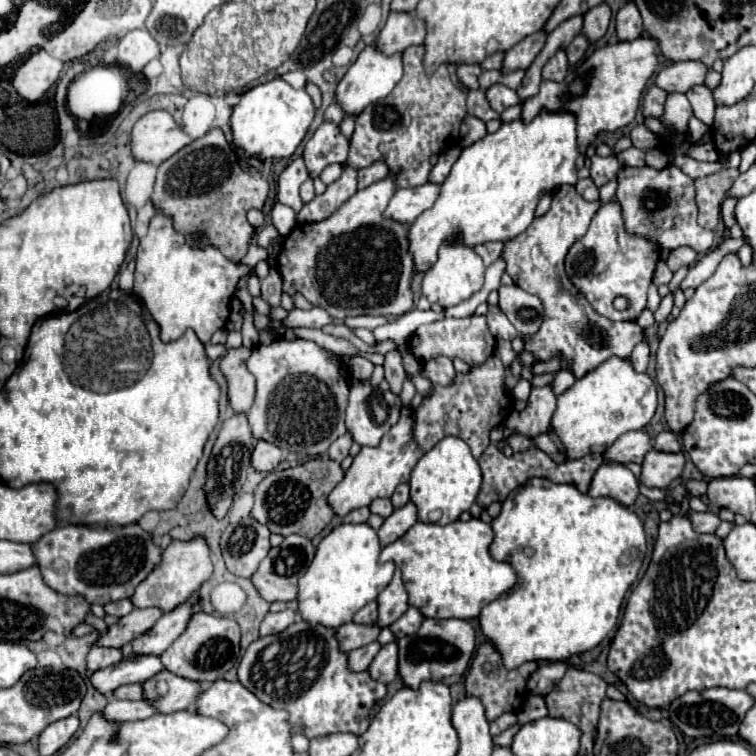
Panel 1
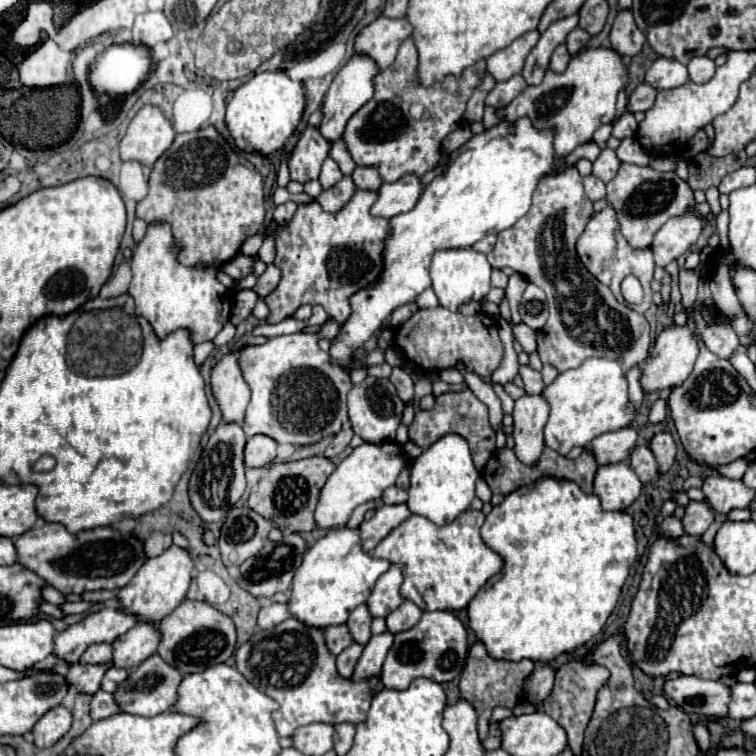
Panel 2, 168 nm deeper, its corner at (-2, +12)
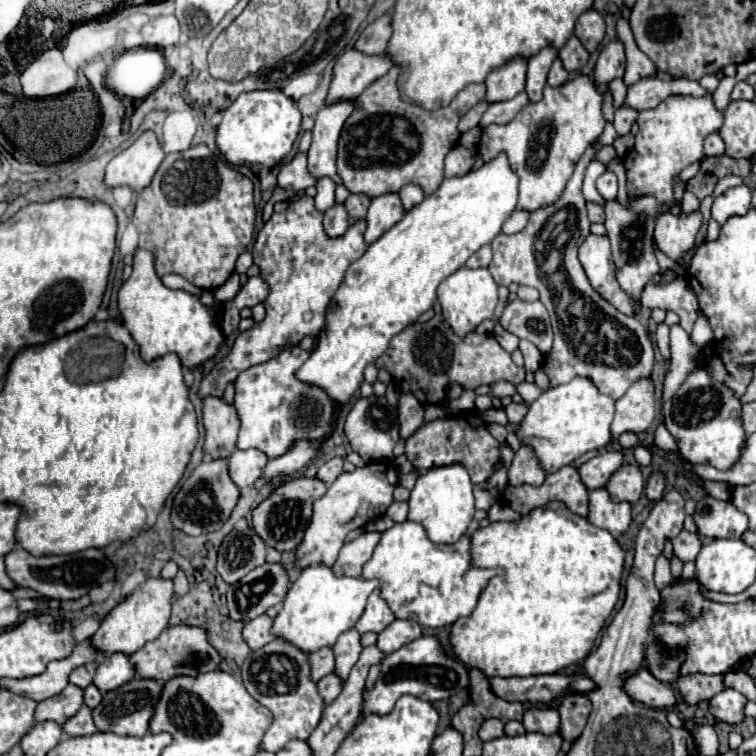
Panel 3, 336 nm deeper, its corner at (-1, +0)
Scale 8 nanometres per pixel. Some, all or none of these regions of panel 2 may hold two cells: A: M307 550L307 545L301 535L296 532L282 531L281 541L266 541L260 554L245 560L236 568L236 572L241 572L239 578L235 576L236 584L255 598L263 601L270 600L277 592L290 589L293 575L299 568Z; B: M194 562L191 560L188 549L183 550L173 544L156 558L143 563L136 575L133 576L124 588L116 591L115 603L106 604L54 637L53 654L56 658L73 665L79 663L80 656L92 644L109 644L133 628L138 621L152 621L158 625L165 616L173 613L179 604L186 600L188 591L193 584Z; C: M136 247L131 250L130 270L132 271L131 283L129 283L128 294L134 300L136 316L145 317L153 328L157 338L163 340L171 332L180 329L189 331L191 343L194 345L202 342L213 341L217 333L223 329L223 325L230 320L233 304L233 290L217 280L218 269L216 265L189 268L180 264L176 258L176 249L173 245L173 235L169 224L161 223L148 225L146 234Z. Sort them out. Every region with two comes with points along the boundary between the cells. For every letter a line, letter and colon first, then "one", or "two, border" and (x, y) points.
A: one
B: two, border (116, 603), (124, 613), (131, 613), (138, 620)
C: one

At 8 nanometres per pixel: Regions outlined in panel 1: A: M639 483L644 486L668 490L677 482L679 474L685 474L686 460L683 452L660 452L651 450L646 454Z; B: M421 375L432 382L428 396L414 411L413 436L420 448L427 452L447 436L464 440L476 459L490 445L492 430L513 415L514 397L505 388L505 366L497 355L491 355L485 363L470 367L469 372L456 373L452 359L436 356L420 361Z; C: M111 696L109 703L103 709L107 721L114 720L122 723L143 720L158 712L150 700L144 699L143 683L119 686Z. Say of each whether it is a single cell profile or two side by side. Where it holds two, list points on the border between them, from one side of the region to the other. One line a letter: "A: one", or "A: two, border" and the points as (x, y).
A: one
B: two, border (456, 373), (454, 378), (446, 385), (432, 384)
C: two, border (112, 698), (127, 700), (143, 699)

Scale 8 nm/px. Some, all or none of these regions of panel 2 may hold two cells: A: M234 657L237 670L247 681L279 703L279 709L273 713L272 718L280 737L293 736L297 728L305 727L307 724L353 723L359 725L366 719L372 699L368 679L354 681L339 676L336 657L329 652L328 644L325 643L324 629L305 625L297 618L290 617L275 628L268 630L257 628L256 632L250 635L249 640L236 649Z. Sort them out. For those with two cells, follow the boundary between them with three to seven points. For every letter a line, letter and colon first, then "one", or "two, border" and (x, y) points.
A: one

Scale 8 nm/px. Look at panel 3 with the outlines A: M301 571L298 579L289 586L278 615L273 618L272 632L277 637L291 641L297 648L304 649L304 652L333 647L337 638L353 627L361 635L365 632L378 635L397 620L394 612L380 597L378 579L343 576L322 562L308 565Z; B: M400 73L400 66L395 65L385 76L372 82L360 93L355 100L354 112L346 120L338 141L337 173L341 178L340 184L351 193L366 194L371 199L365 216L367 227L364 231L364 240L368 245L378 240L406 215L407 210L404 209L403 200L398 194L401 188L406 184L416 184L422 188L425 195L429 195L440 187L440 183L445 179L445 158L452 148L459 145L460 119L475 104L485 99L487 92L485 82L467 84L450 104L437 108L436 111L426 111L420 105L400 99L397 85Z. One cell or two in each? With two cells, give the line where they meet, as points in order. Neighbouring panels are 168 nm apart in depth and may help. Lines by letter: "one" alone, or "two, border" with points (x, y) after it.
A: two, border (378, 587), (367, 597), (363, 611), (354, 624), (355, 626)
B: two, border (397, 193), (394, 191), (370, 198)

